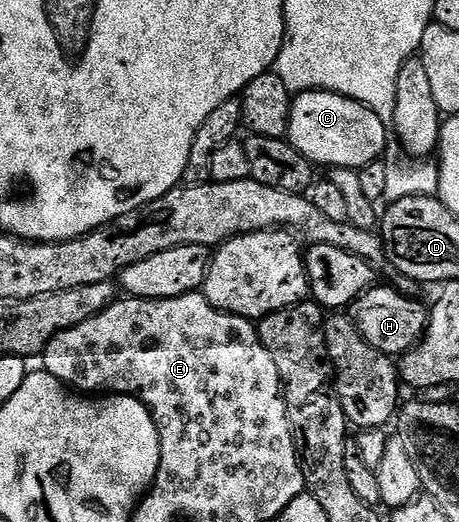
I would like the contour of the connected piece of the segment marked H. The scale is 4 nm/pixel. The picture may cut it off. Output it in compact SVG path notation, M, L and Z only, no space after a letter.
M376 284L349 307L349 317L357 332L361 332L365 344L388 356L402 356L414 346L418 346L427 332L429 310L426 305L423 307L419 300L418 297L402 294L394 285Z

